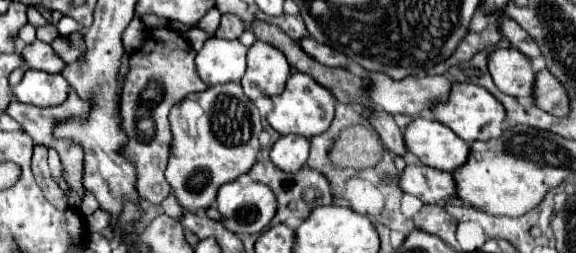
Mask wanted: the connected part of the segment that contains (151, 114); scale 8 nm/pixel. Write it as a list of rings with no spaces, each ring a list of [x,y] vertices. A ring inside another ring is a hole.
[[[163,26],[147,30],[143,48],[129,56],[129,70],[125,74],[121,102],[123,128],[129,136],[125,154],[129,154],[129,160],[133,160],[133,164],[137,166],[139,196],[151,204],[161,204],[171,192],[171,186],[163,176],[173,142],[173,134],[169,128],[169,110],[185,100],[189,94],[207,90],[205,82],[201,82],[195,70],[195,54],[197,52],[179,32]]]

